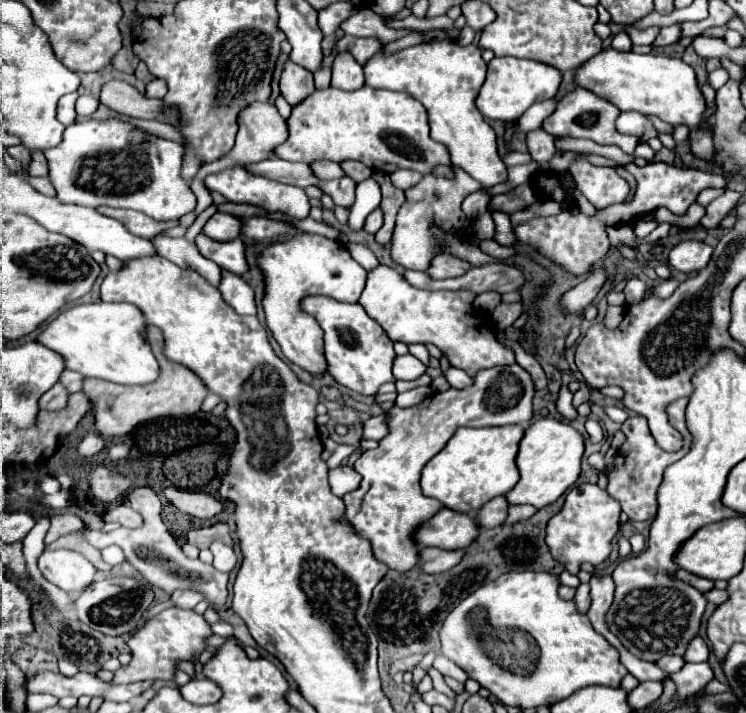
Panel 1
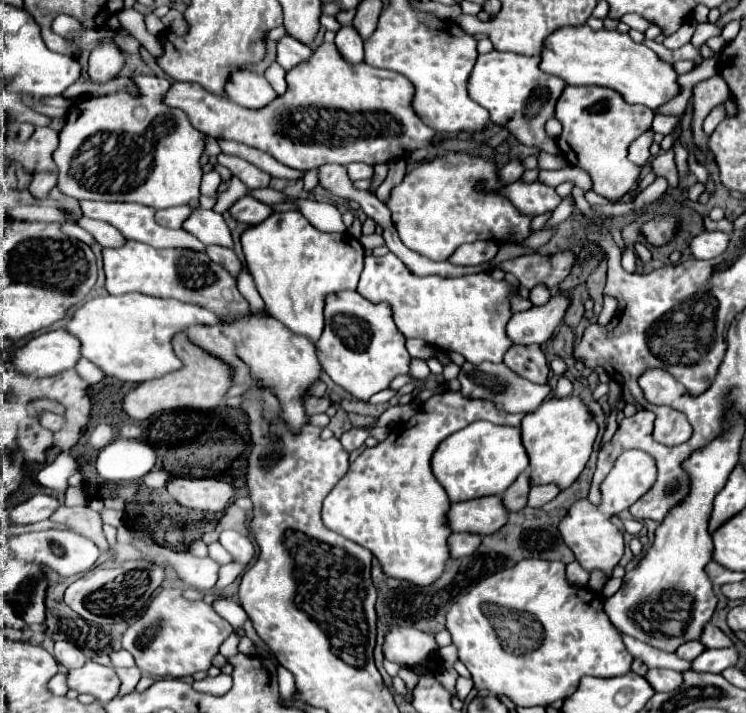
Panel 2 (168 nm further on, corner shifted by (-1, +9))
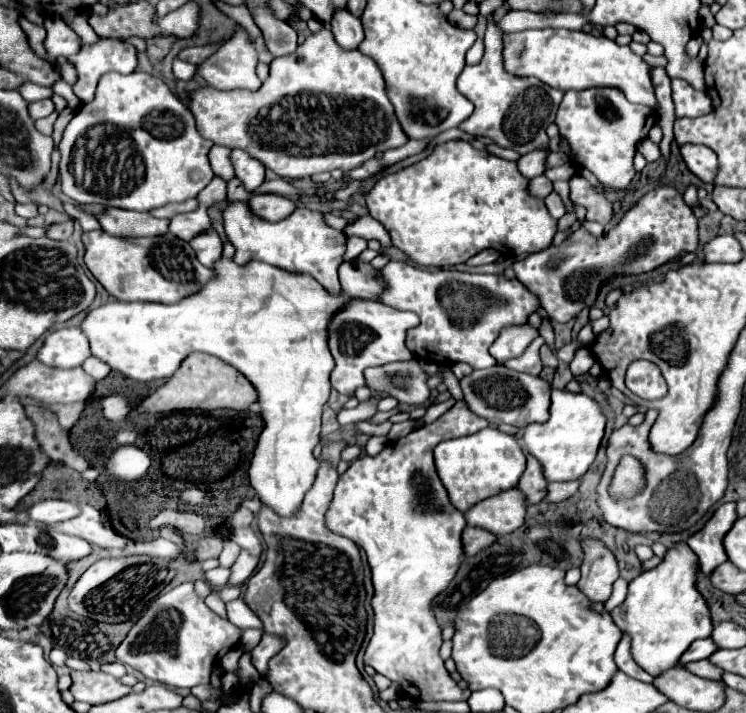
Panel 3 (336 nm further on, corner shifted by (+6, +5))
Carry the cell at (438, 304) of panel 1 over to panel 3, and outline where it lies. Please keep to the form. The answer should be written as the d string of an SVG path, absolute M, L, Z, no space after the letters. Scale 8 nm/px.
M388 262L378 270L384 284L380 300L396 310L410 310L420 318L420 324L406 334L408 350L436 364L466 362L472 368L492 368L496 360L488 348L496 334L508 324L522 324L538 310L536 296L528 292L516 278L506 280L502 274L470 274L470 272L422 272L404 262Z

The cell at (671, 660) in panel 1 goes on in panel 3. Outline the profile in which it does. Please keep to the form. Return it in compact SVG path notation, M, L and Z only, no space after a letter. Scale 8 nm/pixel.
M704 638L704 640L696 640L692 642L692 646L682 654L680 662L686 664L686 662L696 662L696 660L704 660L708 658L714 650L718 650L718 646L714 646L712 638Z

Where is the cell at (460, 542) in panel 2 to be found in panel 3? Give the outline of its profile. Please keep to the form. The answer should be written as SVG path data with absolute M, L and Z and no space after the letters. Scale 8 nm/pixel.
M466 528L462 532L462 548L464 548L464 556L474 556L480 550L484 550L486 546L490 546L496 540L496 536L492 536L492 532L488 530L480 530L480 528Z

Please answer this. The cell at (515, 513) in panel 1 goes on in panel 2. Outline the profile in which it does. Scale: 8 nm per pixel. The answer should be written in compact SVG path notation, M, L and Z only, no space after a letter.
M547 484L547 486L533 486L533 488L531 488L531 492L529 492L529 502L527 502L527 506L533 506L533 508L543 506L543 504L551 502L559 492L561 492L561 488L559 488L559 486L555 486L555 484Z

